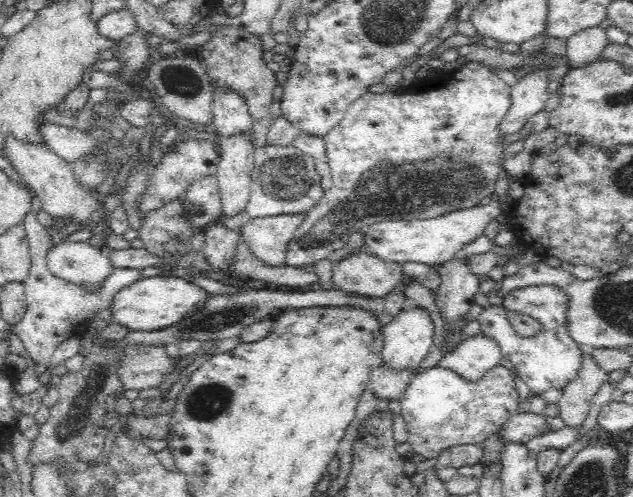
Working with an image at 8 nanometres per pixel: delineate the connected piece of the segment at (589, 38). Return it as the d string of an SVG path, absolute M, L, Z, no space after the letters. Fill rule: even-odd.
M600 26L585 29L570 36L567 40L567 65L570 69L586 67L601 58L608 44L605 30Z

